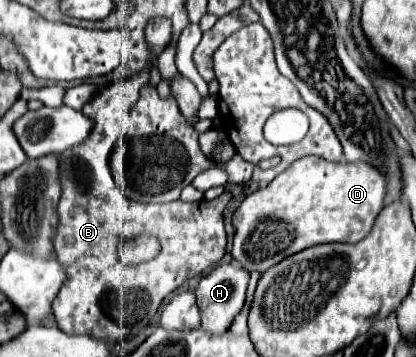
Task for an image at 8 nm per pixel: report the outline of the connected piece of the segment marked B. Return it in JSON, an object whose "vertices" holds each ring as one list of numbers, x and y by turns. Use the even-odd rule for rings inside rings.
{"vertices":[[150,19,144,35,154,59,138,75,100,89,98,95,82,107,82,113,94,123,92,131,80,145,74,145,60,155,62,197,58,203,60,225,54,237,54,249,66,271,66,279,52,303,52,311,64,333,88,333,90,337,108,341,132,339,150,323,164,297,180,289,188,279,218,265,226,251,222,211,230,201,228,193,214,201,202,199,198,203,172,201,166,205,148,205,126,199,114,183,110,153,116,141,128,131,130,111,150,79,150,69,172,39,170,19],[140,233,156,235,162,243,162,251,148,263,136,267,124,265,120,261,120,251,116,249,118,241]]}

